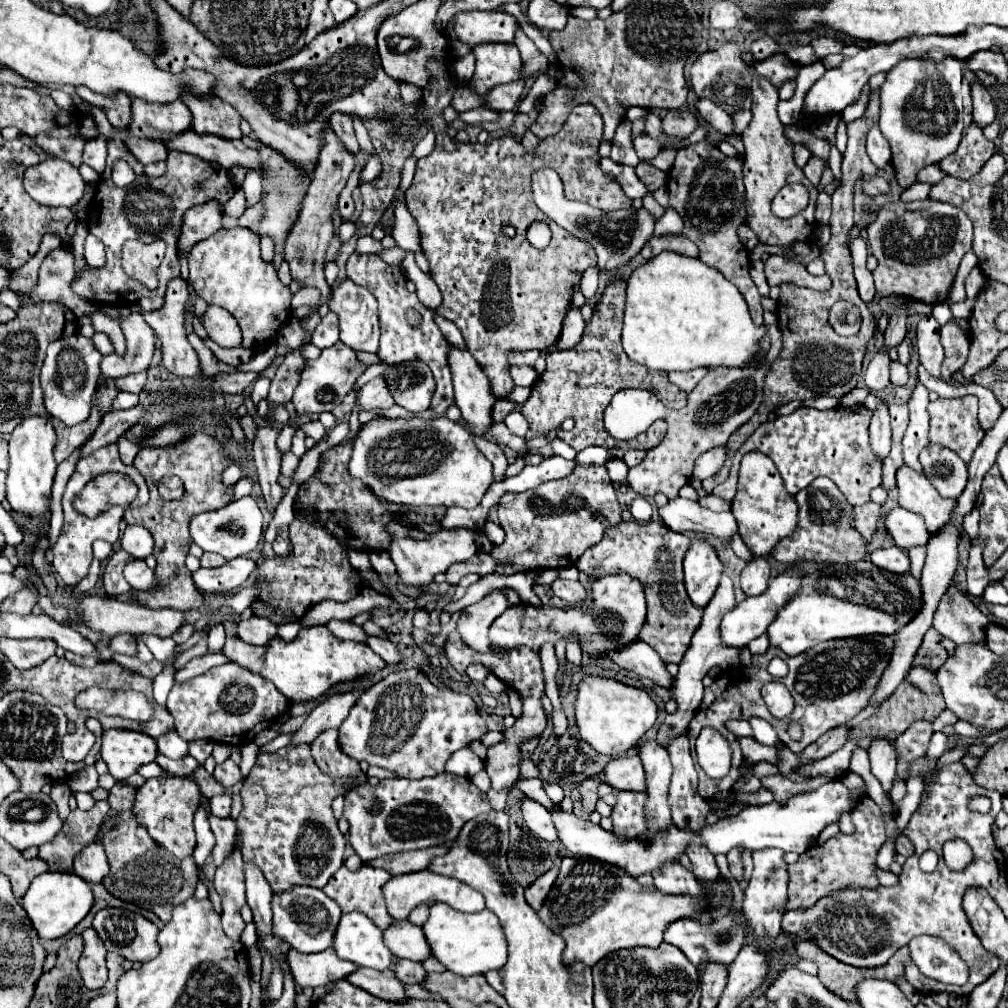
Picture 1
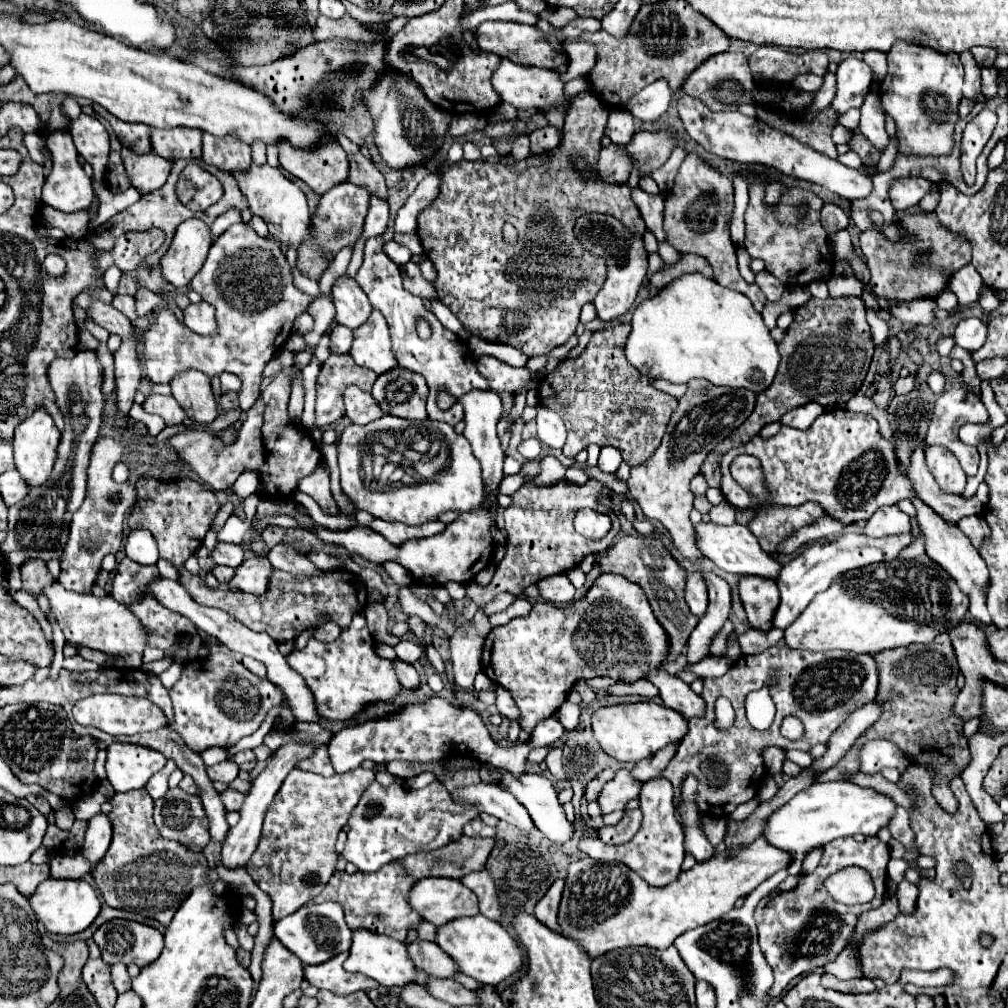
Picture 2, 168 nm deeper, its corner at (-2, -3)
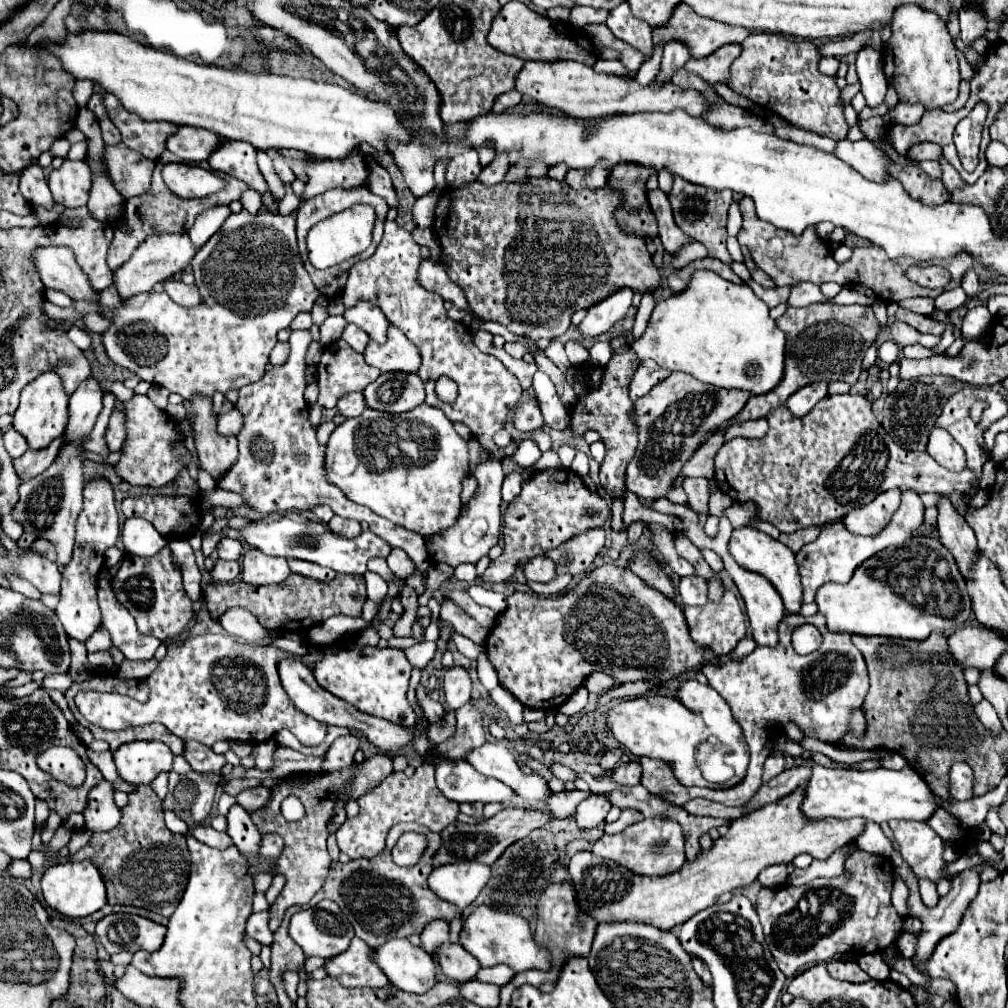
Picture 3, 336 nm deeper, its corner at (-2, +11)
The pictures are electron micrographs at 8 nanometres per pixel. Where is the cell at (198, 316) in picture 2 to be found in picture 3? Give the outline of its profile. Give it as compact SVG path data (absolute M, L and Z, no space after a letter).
M166 279L164 291L170 295L172 301L176 301L182 307L196 307L202 303L198 287L196 285L184 285L180 279Z

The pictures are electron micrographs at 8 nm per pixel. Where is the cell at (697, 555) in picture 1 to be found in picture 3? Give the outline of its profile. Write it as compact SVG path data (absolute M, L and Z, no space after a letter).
M690 575L690 577L682 577L678 583L678 597L682 601L682 605L692 605L692 607L702 607L708 603L708 585L704 577L698 575Z

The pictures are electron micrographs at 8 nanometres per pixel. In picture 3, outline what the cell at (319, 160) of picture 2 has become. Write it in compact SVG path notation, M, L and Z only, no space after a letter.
M350 153L342 161L330 159L304 159L304 169L308 173L308 185L304 189L304 199L320 195L334 187L358 187L366 185L366 161L360 153Z

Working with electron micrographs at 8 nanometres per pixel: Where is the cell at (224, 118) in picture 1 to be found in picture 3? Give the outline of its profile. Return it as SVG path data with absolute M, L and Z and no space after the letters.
M222 137L222 145L210 153L208 163L216 171L224 171L236 179L246 181L258 193L268 189L258 165L256 165L256 149L242 141L230 141Z

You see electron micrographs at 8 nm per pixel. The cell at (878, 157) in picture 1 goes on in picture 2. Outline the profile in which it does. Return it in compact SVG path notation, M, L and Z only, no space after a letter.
M872 87L866 97L864 97L864 103L860 107L862 111L862 117L860 117L860 131L864 133L864 137L874 145L878 147L880 151L888 145L888 133L884 131L884 109L880 105L880 95L878 91Z

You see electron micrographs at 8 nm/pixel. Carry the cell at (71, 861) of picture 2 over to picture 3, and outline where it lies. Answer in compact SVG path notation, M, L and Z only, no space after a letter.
M82 829L82 831L72 833L72 839L68 843L68 855L74 855L76 851L80 851L90 841L90 837L92 837L92 833L88 829Z

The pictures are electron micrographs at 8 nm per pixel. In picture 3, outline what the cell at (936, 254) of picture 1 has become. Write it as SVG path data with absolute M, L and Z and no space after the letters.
M912 265L906 271L906 275L914 283L920 283L922 287L930 287L930 289L944 289L950 281L950 273L944 267L938 267L938 265L932 265L932 267Z

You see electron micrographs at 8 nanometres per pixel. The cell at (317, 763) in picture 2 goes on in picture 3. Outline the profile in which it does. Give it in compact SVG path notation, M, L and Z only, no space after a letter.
M278 747L274 753L274 769L270 773L260 773L258 769L250 769L246 777L274 777L274 779L284 779L290 773L302 773L302 771L320 771L322 769L324 757L308 757L302 755L300 751L294 751L290 747Z

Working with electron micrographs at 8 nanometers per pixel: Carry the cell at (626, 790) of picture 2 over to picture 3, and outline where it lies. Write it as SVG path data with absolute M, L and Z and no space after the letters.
M596 793L596 795L590 795L588 799L584 799L580 805L578 805L578 811L576 811L576 821L578 821L578 827L580 829L592 829L592 827L598 827L606 813L610 811L612 803L606 795L602 793Z

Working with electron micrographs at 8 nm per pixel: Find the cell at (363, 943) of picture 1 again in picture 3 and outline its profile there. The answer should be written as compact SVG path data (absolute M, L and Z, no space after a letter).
M390 939L386 945L374 947L370 959L380 965L384 975L390 979L390 983L398 985L400 989L408 993L426 993L436 983L436 963L430 953L426 953L422 947L412 945L408 939Z

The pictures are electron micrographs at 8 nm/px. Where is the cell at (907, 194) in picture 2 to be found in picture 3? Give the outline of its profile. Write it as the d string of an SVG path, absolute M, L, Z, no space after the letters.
M842 139L838 141L834 155L838 155L842 161L846 161L852 169L856 169L860 175L864 175L870 181L884 181L886 177L890 177L890 173L886 173L886 161L892 159L884 149L876 147L868 139L860 139L854 143Z

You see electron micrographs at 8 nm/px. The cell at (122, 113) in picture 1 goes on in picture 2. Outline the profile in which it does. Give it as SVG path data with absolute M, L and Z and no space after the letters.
M92 105L92 107L94 107L94 111L96 111L100 117L104 117L104 119L112 125L118 141L120 141L124 147L132 149L132 151L138 153L138 155L144 155L144 153L150 153L150 151L152 151L150 127L140 125L140 123L122 123L120 119L114 119L114 115L110 115L104 107L100 107L100 105Z

